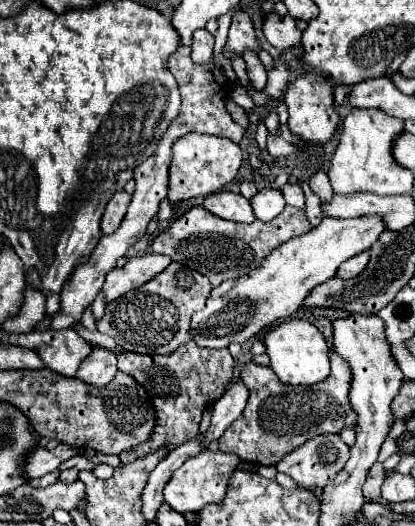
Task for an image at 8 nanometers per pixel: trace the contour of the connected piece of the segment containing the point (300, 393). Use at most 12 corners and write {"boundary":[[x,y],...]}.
{"boundary":[[341,357],[313,387],[247,361],[241,419],[223,453],[275,465],[321,433],[353,427]]}

